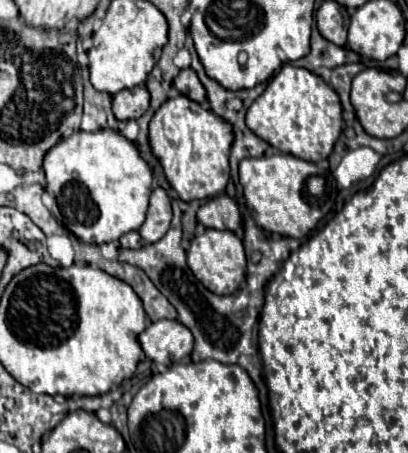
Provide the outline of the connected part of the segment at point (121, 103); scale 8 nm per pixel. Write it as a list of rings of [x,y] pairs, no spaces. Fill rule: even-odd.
[[[133,87],[131,91],[119,91],[113,97],[113,115],[119,121],[139,119],[149,107],[149,93],[145,87]]]

